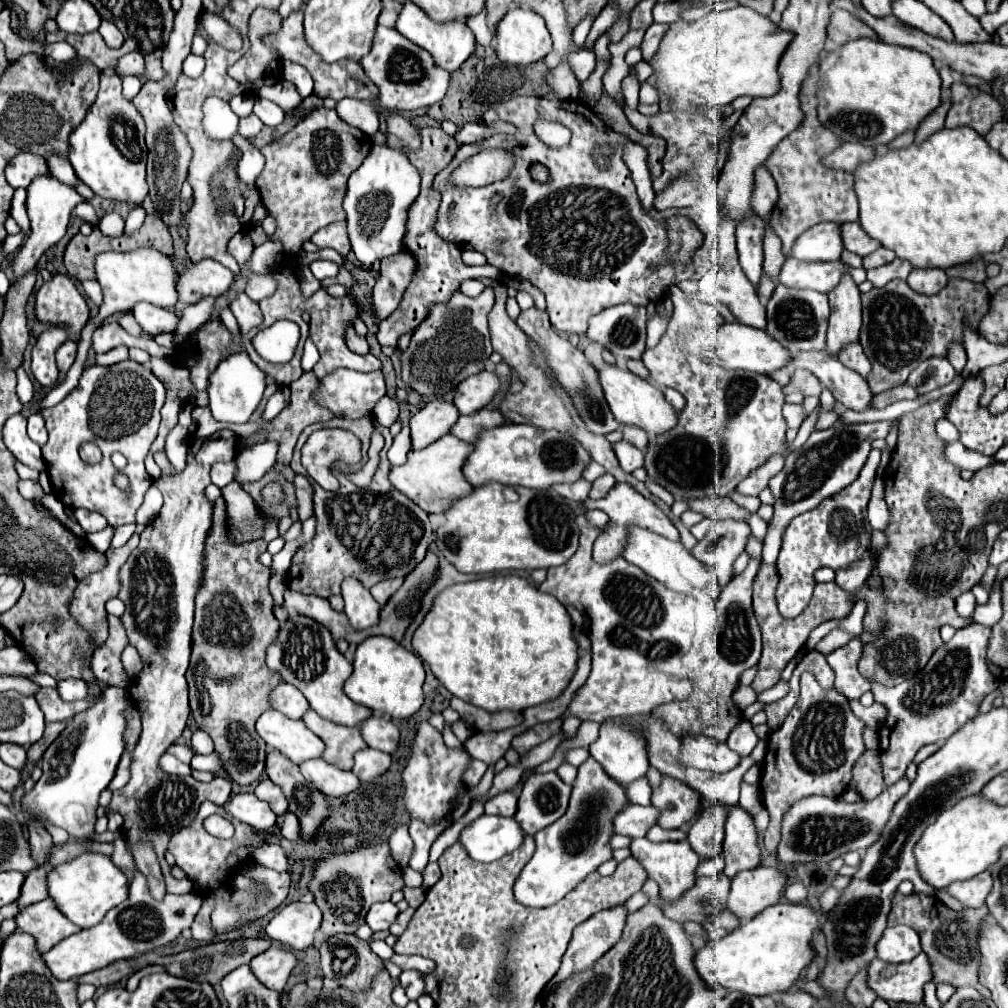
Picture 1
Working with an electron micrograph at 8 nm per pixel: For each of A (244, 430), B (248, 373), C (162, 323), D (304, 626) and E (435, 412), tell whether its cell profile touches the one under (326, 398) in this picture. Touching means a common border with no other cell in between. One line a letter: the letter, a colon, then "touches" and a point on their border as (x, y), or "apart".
A: touches (317, 403)
B: apart
C: apart
D: apart
E: apart

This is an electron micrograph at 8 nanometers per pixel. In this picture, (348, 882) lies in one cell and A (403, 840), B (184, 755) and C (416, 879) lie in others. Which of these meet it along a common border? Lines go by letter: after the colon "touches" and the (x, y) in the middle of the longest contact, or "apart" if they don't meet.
A: touches (391, 857)
B: apart
C: touches (402, 876)

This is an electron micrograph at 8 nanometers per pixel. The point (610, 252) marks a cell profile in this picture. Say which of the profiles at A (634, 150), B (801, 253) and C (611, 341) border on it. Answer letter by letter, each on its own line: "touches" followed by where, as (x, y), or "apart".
A: touches (631, 179)
B: apart
C: touches (609, 307)

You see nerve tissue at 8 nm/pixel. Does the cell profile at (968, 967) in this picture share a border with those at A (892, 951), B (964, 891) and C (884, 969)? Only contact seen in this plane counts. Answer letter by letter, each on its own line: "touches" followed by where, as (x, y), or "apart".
A: touches (910, 927)
B: touches (974, 907)
C: touches (929, 962)

